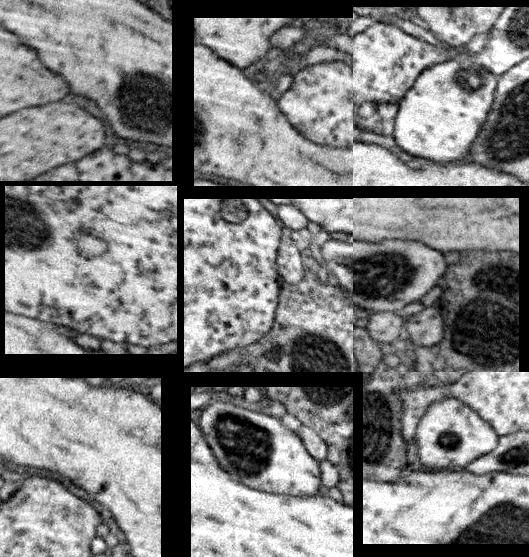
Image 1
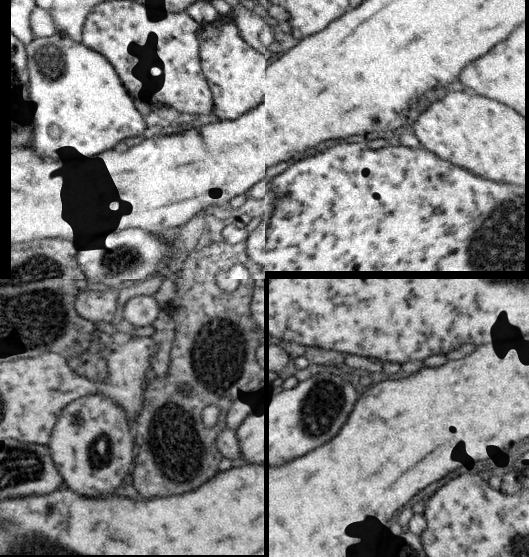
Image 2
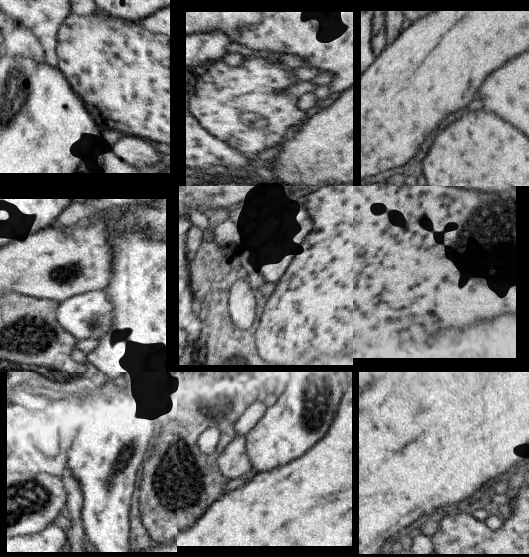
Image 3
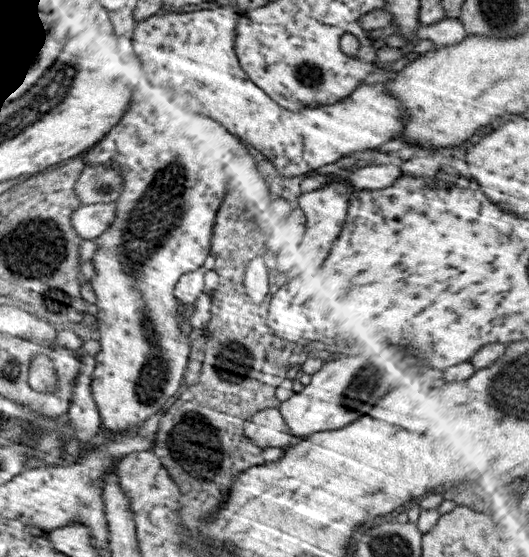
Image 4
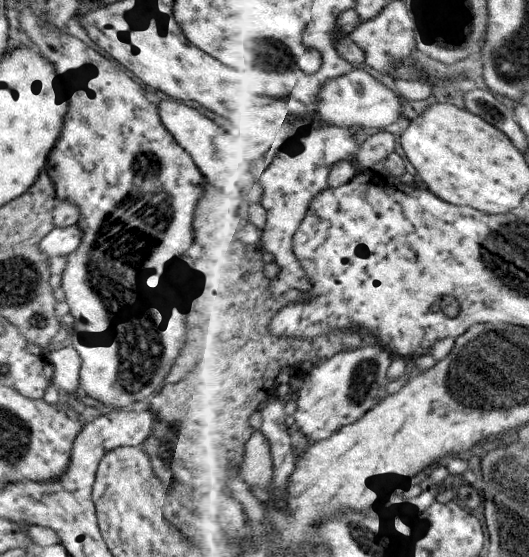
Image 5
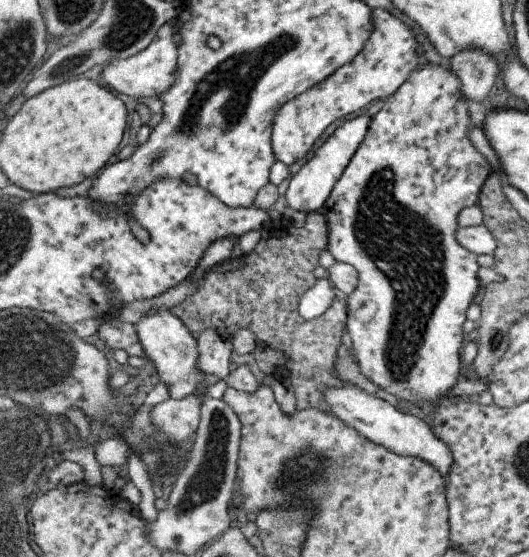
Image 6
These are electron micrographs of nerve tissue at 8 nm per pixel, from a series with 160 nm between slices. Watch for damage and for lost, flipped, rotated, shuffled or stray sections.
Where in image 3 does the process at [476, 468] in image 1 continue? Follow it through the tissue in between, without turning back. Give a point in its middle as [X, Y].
[12, 504]

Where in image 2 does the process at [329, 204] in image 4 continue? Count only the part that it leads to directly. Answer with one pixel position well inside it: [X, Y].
[260, 248]

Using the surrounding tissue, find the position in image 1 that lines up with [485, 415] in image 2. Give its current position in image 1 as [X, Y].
[32, 419]

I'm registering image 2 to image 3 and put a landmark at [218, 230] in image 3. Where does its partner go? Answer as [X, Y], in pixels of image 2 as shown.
[222, 212]

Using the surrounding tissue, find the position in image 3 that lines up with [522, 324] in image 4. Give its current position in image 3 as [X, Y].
[462, 295]

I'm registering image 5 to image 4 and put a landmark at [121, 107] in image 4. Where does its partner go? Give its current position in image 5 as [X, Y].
[80, 108]

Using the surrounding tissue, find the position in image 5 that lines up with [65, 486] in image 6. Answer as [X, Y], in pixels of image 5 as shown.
[457, 503]

